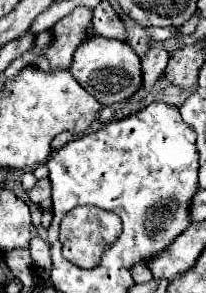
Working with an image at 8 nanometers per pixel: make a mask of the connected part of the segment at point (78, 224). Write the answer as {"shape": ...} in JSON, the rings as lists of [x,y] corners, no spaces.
{"shape":[[[77,206],[61,222],[63,256],[79,268],[95,268],[101,260],[101,252],[111,246],[121,234],[121,220],[117,214],[101,210],[97,206]]]}

